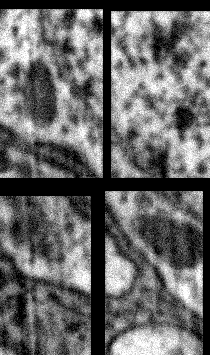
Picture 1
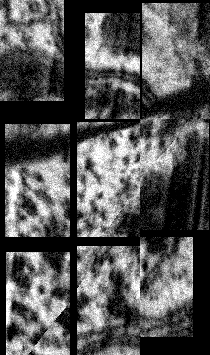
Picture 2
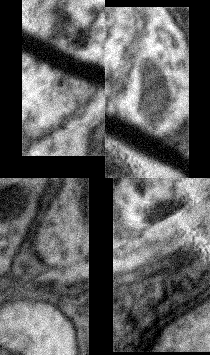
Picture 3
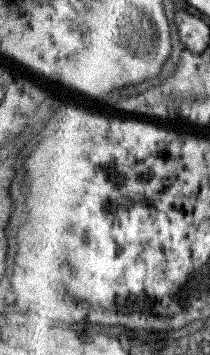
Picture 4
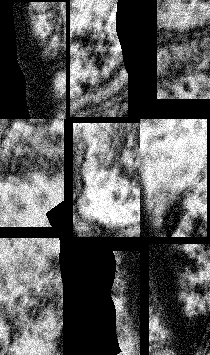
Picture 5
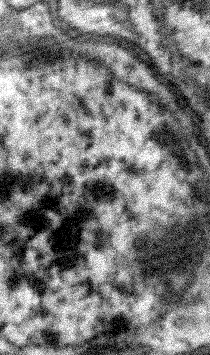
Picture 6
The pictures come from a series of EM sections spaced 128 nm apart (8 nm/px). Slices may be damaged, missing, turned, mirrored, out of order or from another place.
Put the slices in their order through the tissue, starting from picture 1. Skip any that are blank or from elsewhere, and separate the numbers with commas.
1, 3, 4, 5, 6, 2

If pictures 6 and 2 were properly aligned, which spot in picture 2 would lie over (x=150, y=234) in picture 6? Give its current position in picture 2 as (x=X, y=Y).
(x=153, y=191)

